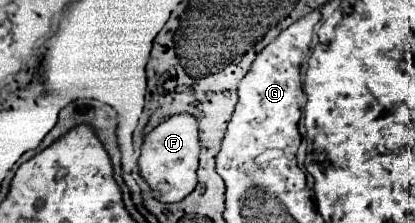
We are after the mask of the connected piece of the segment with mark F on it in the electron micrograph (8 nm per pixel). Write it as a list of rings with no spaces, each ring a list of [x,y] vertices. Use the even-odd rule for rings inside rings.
[[[179,113],[165,119],[145,137],[139,155],[139,175],[149,183],[157,201],[177,203],[195,189],[199,149],[201,147],[199,147],[197,121],[187,113]]]

